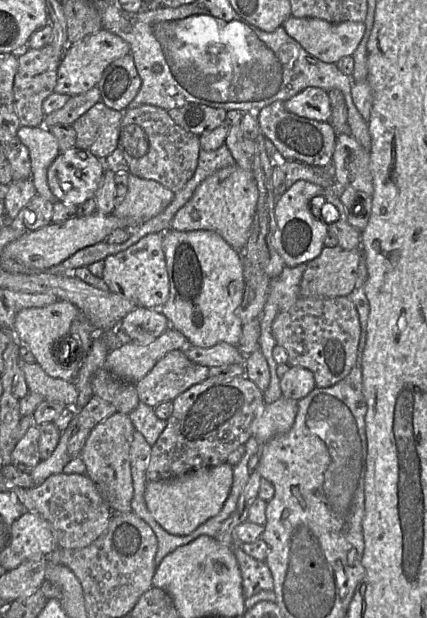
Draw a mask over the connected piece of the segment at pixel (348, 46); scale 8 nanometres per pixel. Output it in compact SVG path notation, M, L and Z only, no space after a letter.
M290 16L282 25L308 53L326 63L352 56L364 33L365 22L330 23L319 18Z

